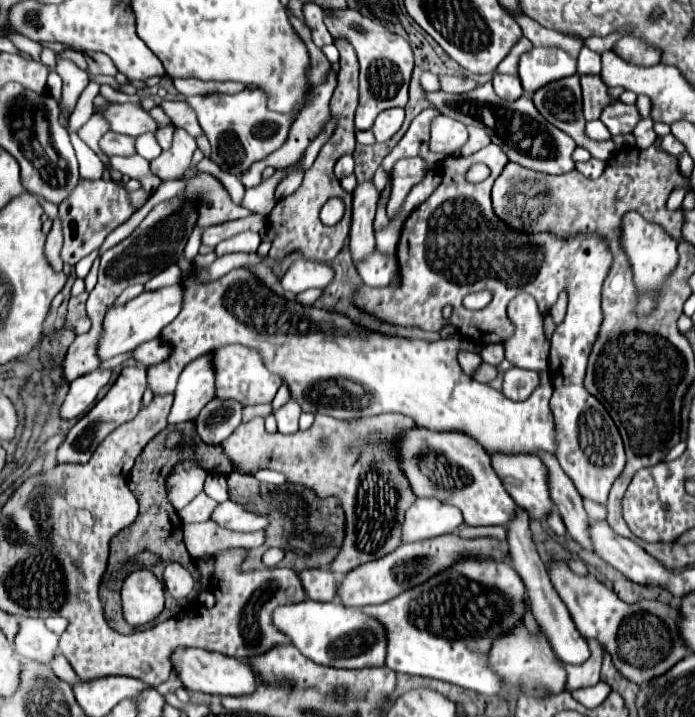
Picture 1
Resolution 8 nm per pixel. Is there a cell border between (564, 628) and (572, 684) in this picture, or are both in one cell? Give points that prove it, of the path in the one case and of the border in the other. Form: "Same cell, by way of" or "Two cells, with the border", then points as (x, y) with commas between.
Two cells, with the border (562, 663), (567, 663), (570, 665), (581, 665), (582, 663), (585, 663), (590, 658), (591, 655), (588, 641)

